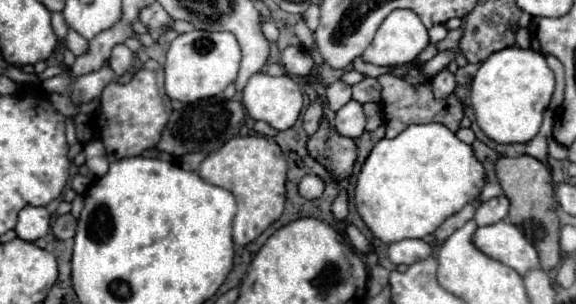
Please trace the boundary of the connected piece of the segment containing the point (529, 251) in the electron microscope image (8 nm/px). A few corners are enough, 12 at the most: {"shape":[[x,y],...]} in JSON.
{"shape":[[509,221],[479,227],[473,243],[521,277],[535,247]]}

